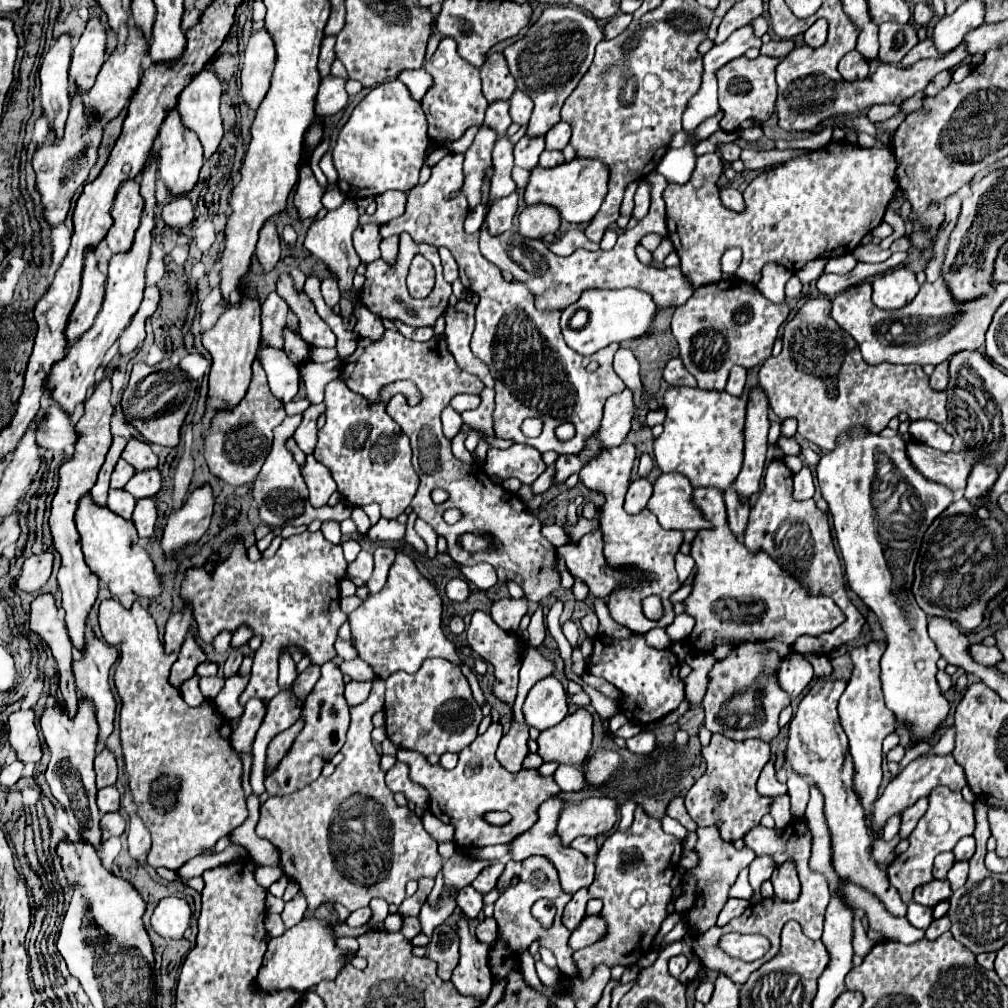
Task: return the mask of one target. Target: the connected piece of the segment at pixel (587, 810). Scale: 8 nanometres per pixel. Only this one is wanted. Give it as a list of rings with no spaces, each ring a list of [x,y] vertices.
[[[593,796],[565,806],[565,810],[559,814],[557,836],[563,846],[571,844],[571,848],[583,852],[585,856],[595,856],[599,846],[591,836],[611,830],[615,822],[617,802],[607,796]]]

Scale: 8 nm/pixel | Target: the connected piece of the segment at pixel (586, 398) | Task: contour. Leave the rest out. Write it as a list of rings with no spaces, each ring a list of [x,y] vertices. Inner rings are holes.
[[[447,154],[443,160],[439,160],[435,164],[435,168],[431,168],[431,178],[425,184],[417,184],[415,188],[411,188],[411,192],[407,194],[407,208],[405,214],[383,224],[381,226],[381,236],[389,238],[393,234],[401,234],[407,232],[411,234],[411,238],[419,244],[431,244],[431,246],[445,246],[451,250],[453,258],[459,264],[459,278],[463,282],[463,286],[475,294],[479,294],[479,304],[475,310],[475,332],[471,338],[471,352],[483,360],[483,364],[489,366],[491,376],[495,378],[495,434],[499,438],[511,438],[515,442],[525,442],[533,448],[537,448],[539,452],[545,450],[553,450],[557,454],[577,454],[579,448],[583,448],[585,438],[589,438],[603,416],[603,404],[609,396],[619,394],[625,390],[623,380],[615,374],[613,370],[613,356],[619,350],[619,344],[609,344],[607,348],[601,348],[599,352],[595,352],[593,356],[581,356],[575,350],[571,350],[563,336],[561,336],[561,328],[559,328],[559,316],[561,312],[541,312],[533,306],[533,296],[527,288],[523,288],[521,282],[505,282],[501,276],[501,270],[497,266],[493,266],[489,260],[483,258],[483,254],[479,252],[479,236],[477,234],[467,234],[463,230],[463,222],[469,214],[469,206],[463,194],[453,196],[453,190],[459,190],[463,186],[463,154]],[[595,360],[599,362],[599,368],[591,374],[585,370],[585,366]],[[527,416],[535,416],[543,420],[543,434],[539,438],[525,438],[521,434],[521,422]],[[561,422],[573,422],[577,428],[577,436],[569,442],[561,442],[555,438],[555,426],[559,426]]]

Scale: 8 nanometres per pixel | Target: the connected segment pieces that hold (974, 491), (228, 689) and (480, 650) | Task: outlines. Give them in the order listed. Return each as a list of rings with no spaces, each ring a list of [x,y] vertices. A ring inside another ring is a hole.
[[[975,464],[971,470],[971,476],[967,480],[967,488],[965,488],[965,498],[967,500],[975,500],[981,494],[985,494],[989,488],[993,488],[993,484],[997,482],[997,470],[991,466],[983,466],[983,464]]]
[[[238,673],[235,674],[235,676],[231,676],[231,678],[225,682],[223,692],[215,698],[215,704],[217,704],[219,712],[223,712],[223,716],[227,716],[229,720],[241,716],[241,712],[243,712],[243,708],[241,708],[239,702],[237,702],[237,700],[239,700],[239,694],[245,690],[245,688],[239,688],[241,682],[245,682],[245,686],[247,686],[249,678],[241,677]]]
[[[475,612],[473,620],[467,628],[467,640],[469,646],[473,648],[473,652],[477,652],[485,662],[495,666],[495,696],[499,700],[505,700],[509,704],[513,704],[515,694],[517,694],[517,678],[519,678],[519,668],[521,668],[521,656],[517,654],[515,646],[519,642],[515,632],[505,632],[501,630],[489,614],[485,612]]]

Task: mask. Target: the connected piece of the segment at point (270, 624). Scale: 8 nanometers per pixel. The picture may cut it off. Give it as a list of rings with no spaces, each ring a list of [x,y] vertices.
[[[305,530],[305,532],[299,534],[299,536],[289,536],[289,538],[285,538],[273,558],[261,558],[261,560],[257,560],[257,562],[251,562],[251,560],[247,558],[247,550],[245,550],[245,546],[243,546],[243,538],[241,538],[241,536],[237,536],[235,540],[231,540],[231,542],[227,544],[227,548],[229,548],[229,556],[227,556],[223,562],[215,564],[215,568],[213,568],[211,572],[205,570],[203,566],[201,566],[201,568],[199,568],[199,566],[193,566],[193,568],[187,568],[185,578],[183,578],[183,582],[181,582],[179,596],[181,596],[181,600],[183,600],[185,604],[191,604],[191,606],[193,606],[193,618],[195,618],[195,622],[197,622],[197,636],[199,636],[205,644],[211,644],[219,632],[223,632],[223,630],[235,632],[239,626],[247,626],[247,628],[253,632],[253,636],[261,636],[261,648],[265,648],[265,650],[277,650],[277,658],[279,658],[279,654],[281,654],[285,648],[297,646],[297,648],[301,648],[301,650],[307,652],[307,656],[311,658],[313,664],[319,664],[319,666],[321,666],[321,664],[333,660],[333,658],[335,658],[335,646],[333,646],[333,644],[335,644],[335,640],[337,640],[337,632],[339,632],[339,628],[343,626],[343,622],[347,620],[347,616],[345,616],[345,614],[341,612],[341,608],[339,608],[339,580],[341,580],[341,576],[343,576],[343,572],[345,572],[345,568],[347,568],[347,562],[345,562],[345,558],[343,558],[341,546],[327,542],[321,532],[309,532],[309,530]]]

